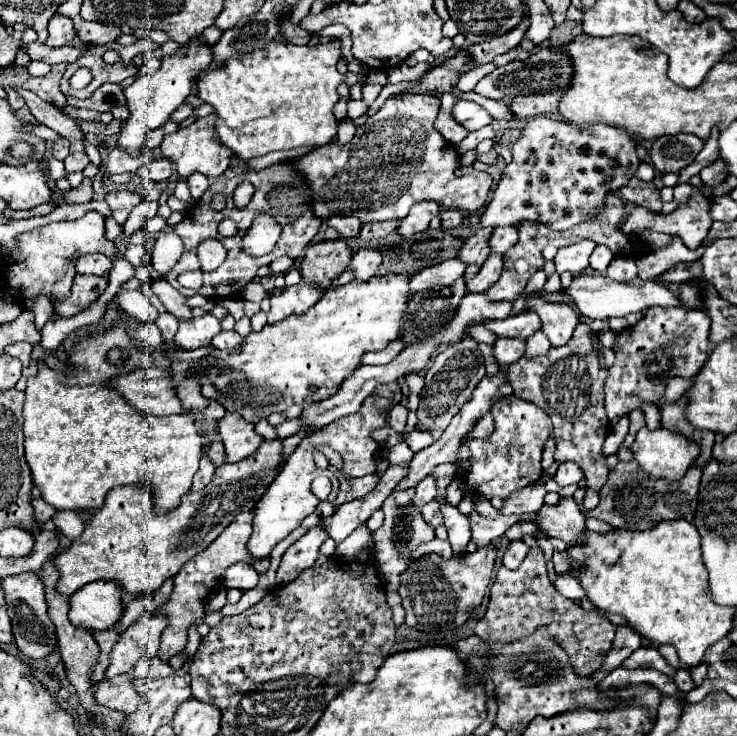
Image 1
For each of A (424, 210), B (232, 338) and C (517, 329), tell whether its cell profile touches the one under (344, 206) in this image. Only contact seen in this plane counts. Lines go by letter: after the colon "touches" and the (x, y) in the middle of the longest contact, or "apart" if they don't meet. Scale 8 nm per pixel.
A: touches (417, 202)
B: apart
C: apart

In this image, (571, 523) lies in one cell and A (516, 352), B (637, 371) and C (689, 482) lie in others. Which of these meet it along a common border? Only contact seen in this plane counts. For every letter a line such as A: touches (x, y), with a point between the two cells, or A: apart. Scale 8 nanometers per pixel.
A: apart
B: apart
C: touches (578, 507)

